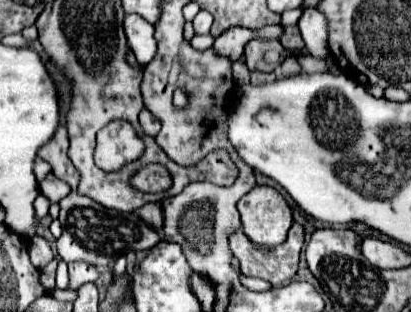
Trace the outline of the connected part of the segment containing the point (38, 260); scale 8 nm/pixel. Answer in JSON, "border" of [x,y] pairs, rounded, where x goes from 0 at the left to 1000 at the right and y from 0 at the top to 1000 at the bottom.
{"border":[[[83,753],[73,766],[73,837],[88,862],[107,862],[122,837],[131,830],[131,804],[117,779],[117,766],[107,766],[102,753]]]}

